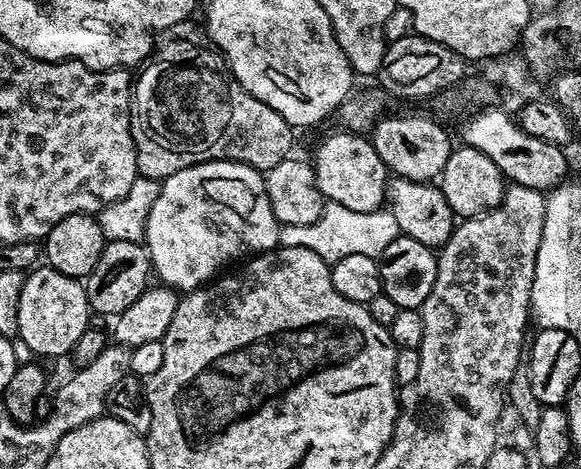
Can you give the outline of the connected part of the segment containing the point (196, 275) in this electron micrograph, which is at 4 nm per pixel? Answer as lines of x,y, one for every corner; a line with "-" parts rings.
207,160
178,170
178,174
170,174
164,179
158,199
150,206
149,217
146,218
143,243
152,261
152,272
160,275
159,283
176,289
177,293
187,294
209,283
221,271
219,268
223,264
239,256
248,258
277,247
281,227
274,218
263,175
257,168
233,160

